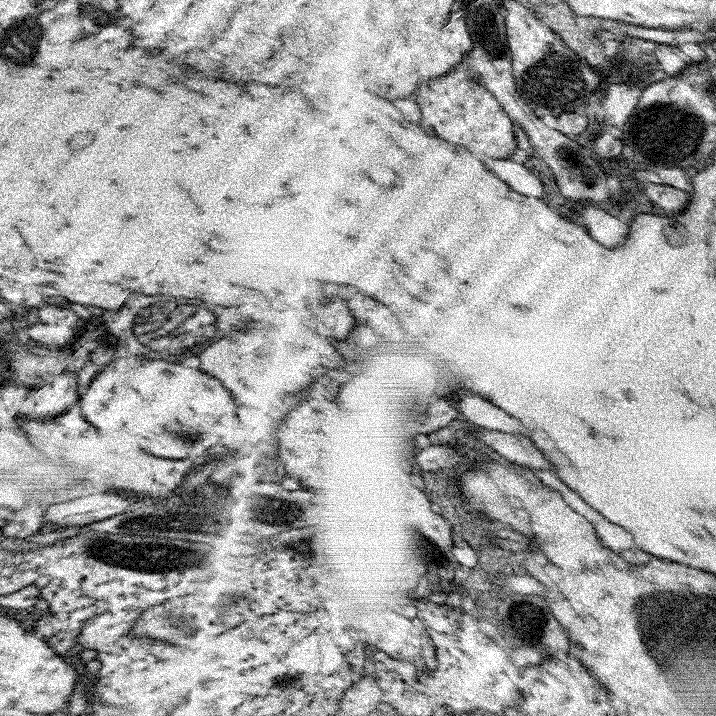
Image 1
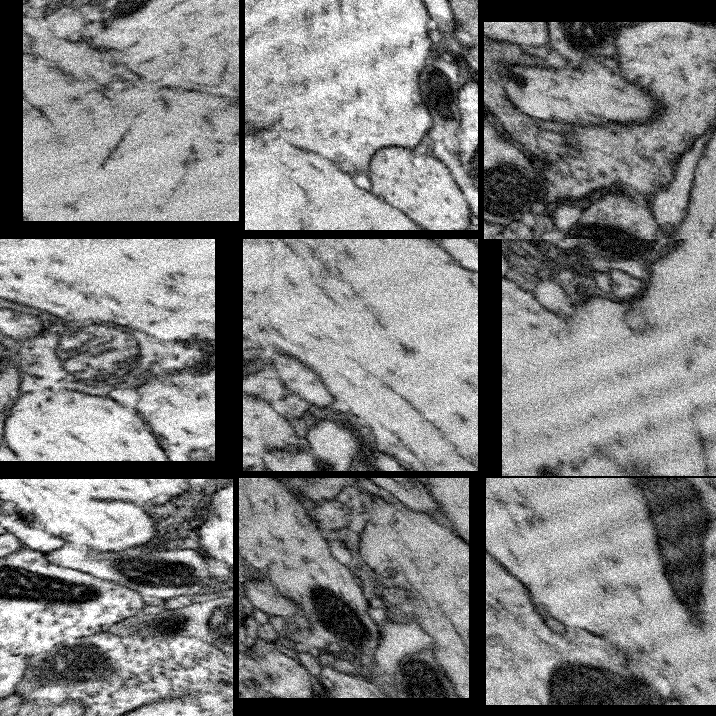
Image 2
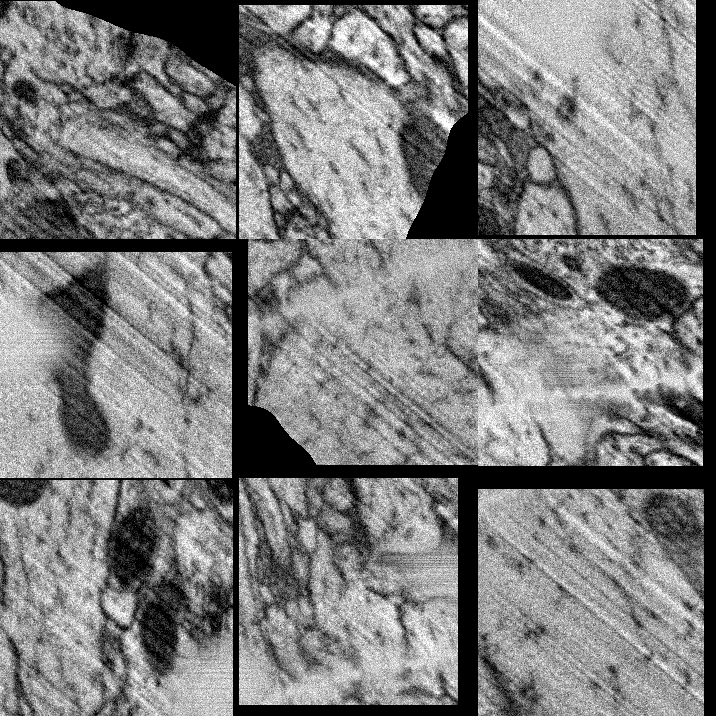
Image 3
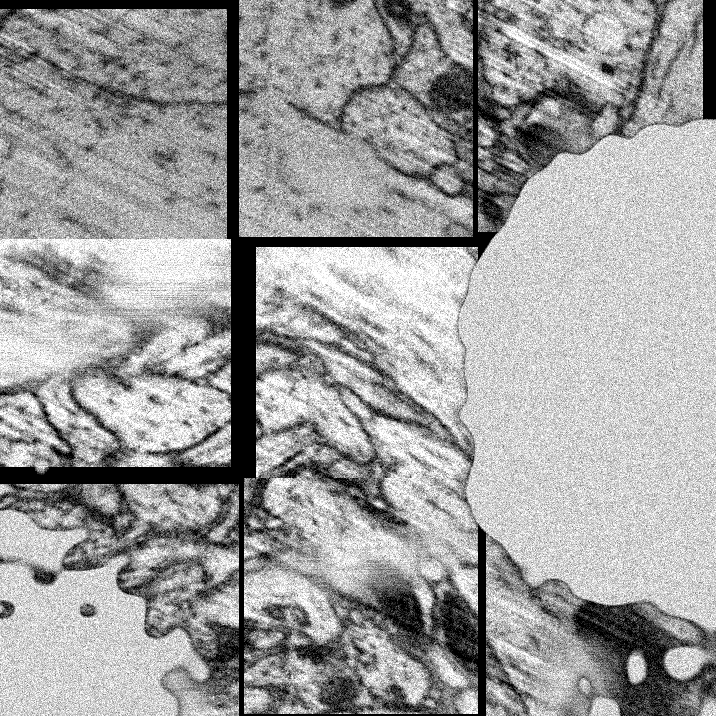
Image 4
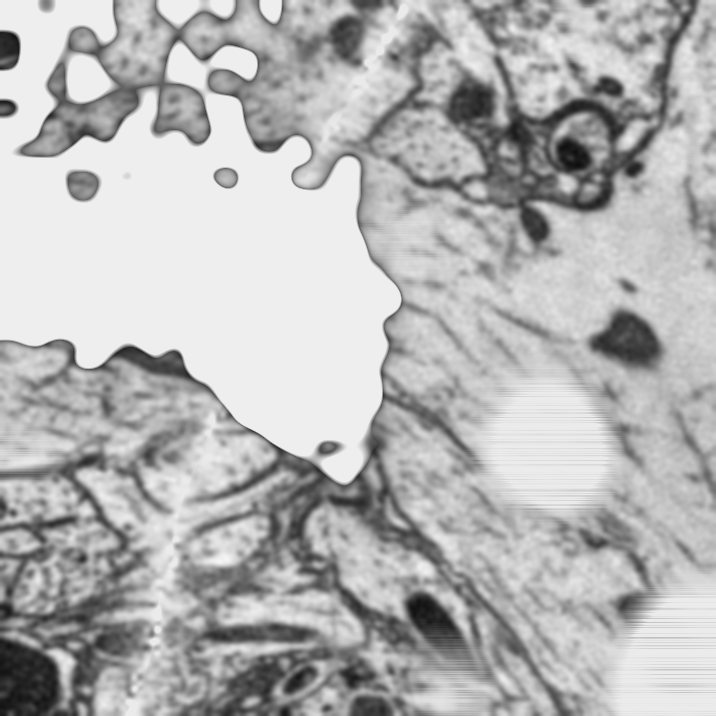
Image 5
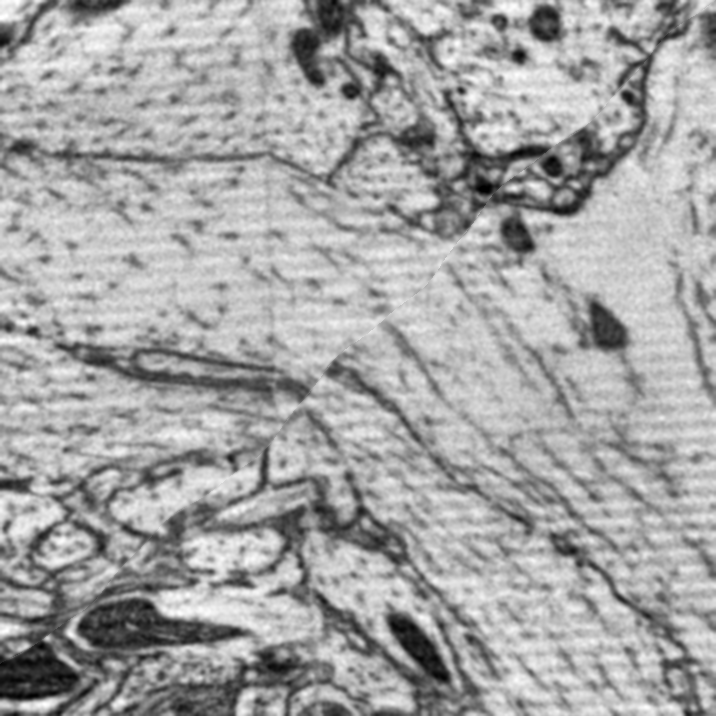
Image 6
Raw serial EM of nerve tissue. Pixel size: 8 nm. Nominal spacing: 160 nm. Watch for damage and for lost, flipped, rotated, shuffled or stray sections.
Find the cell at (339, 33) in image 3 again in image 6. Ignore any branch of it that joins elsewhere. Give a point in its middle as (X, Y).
(13, 521)

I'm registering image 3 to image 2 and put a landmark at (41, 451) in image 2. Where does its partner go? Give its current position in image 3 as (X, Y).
(531, 450)

